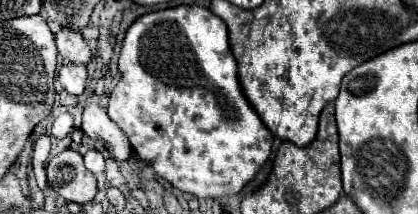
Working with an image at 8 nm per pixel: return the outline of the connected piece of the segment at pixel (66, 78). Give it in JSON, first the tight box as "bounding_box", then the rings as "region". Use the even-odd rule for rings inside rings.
{"bounding_box":[58,63,86,95],"region":[[[64,63],[58,69],[58,83],[62,85],[64,91],[68,91],[72,95],[82,95],[84,85],[86,85],[86,67],[74,65],[74,63]]]}

